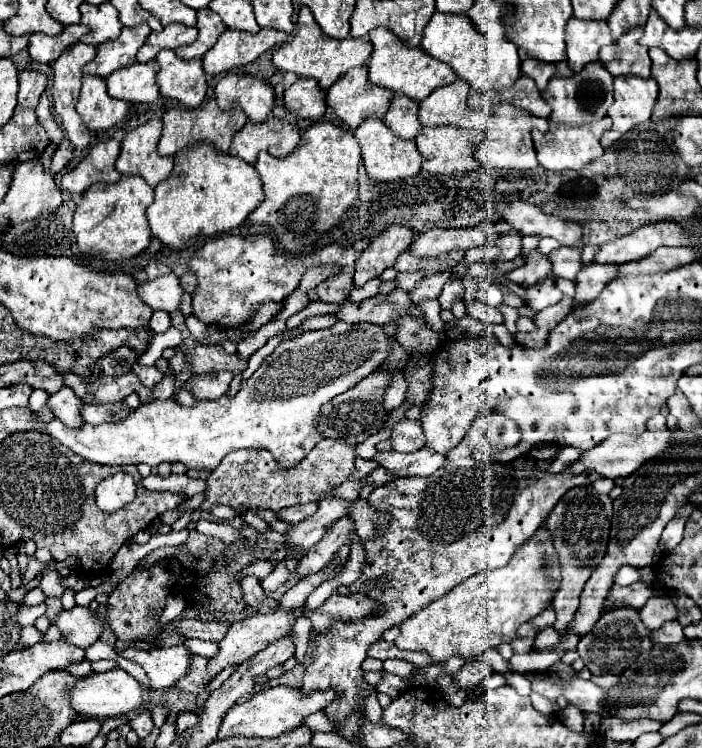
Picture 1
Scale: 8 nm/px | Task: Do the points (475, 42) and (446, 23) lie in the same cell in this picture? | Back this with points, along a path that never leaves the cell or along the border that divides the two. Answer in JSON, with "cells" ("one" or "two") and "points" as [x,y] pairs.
{"cells":"one","points":[[459,36]]}

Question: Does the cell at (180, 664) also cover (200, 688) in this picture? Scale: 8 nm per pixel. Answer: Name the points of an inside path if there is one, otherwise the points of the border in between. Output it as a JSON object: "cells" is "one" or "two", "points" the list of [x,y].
{"cells":"two","points":[[175,686],[177,681],[184,679],[184,676],[187,676],[188,672],[191,671],[192,660],[194,659],[195,655]]}

